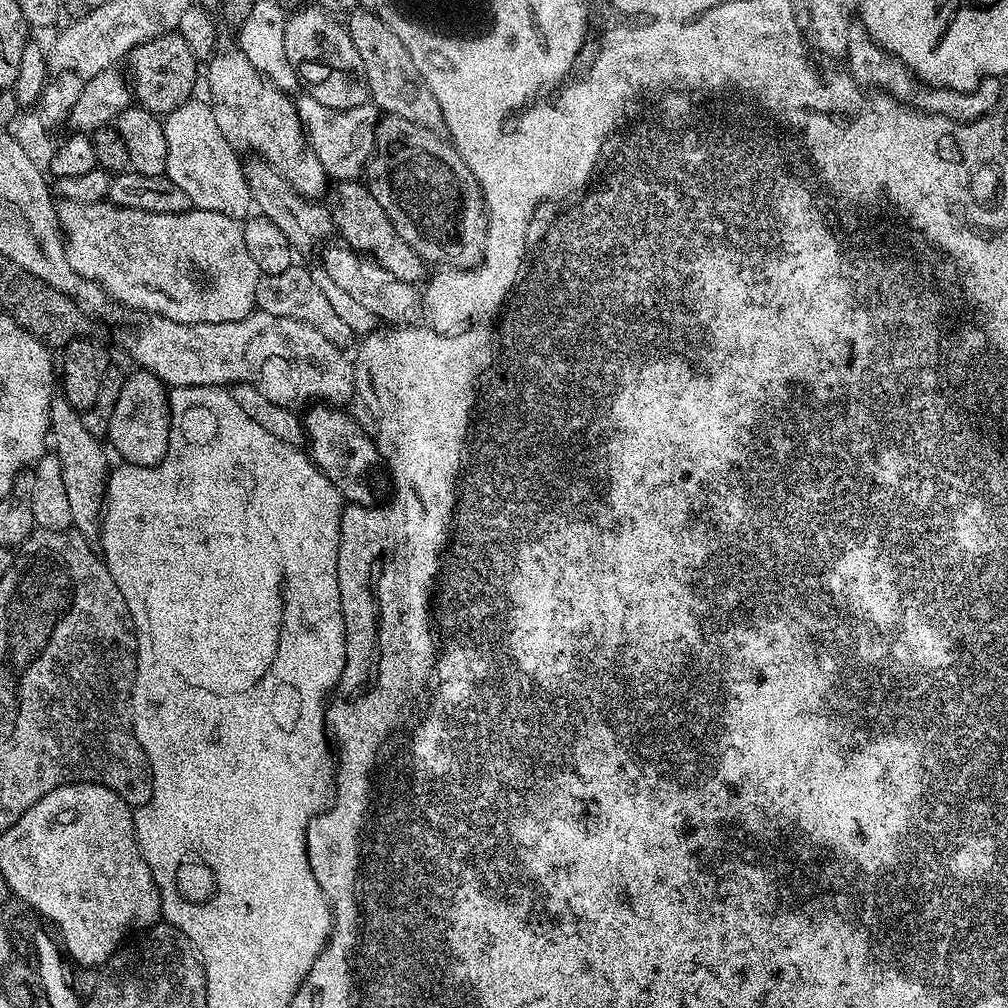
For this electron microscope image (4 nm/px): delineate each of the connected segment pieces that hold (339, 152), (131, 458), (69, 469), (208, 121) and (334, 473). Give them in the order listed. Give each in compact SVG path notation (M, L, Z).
M301 95L296 100L296 113L304 126L304 135L314 150L318 162L322 162L325 172L333 181L360 180L365 175L368 160L376 149L376 125L382 116L375 104L369 102L357 108L338 110L322 106L313 96Z
M137 369L136 373L125 377L106 433L109 447L112 446L125 463L152 468L164 460L169 446L167 393L167 387L144 369Z
M63 398L53 399L49 408L49 428L51 451L62 462L62 483L70 501L72 528L89 538L99 537L100 521L104 515L104 498L110 475L110 463L105 445L90 430L86 430L84 417L70 402Z
M193 98L187 104L178 106L178 110L167 113L163 117L166 130L166 175L186 198L190 198L192 208L201 212L217 212L226 214L231 220L243 221L253 207L252 191L246 186L244 165L237 149L222 134L218 121L214 119L211 103L204 104L199 98Z
M323 402L309 407L308 413L303 413L304 429L307 432L306 451L312 457L318 470L334 482L334 486L348 504L371 507L372 492L368 486L368 464L377 455L373 437L352 416L344 413L340 406L329 406Z

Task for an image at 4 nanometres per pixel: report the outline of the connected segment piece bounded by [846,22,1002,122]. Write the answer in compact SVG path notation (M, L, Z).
M854 22L850 26L850 38L846 41L846 59L848 59L848 65L846 65L847 71L857 84L861 86L876 84L872 86L879 86L883 91L887 92L888 95L893 96L894 99L900 100L903 104L909 104L910 107L916 108L919 112L938 114L939 116L945 116L951 120L959 120L961 122L971 122L987 117L989 113L991 113L988 111L1000 100L1000 84L1002 84L1002 80L999 76L988 76L980 82L978 87L969 92L950 90L949 88L933 88L917 82L915 79L910 78L910 73L906 65L903 64L893 52L886 51L881 44L876 42L864 28L864 25L859 22Z

